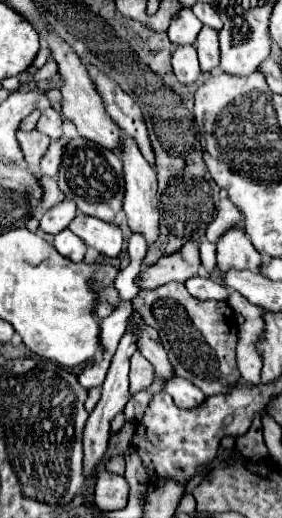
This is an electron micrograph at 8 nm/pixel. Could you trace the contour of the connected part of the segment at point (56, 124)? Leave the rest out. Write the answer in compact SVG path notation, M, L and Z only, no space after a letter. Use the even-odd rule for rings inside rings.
M52 106L44 108L36 130L46 134L46 136L50 136L52 140L58 140L62 136L62 116Z

